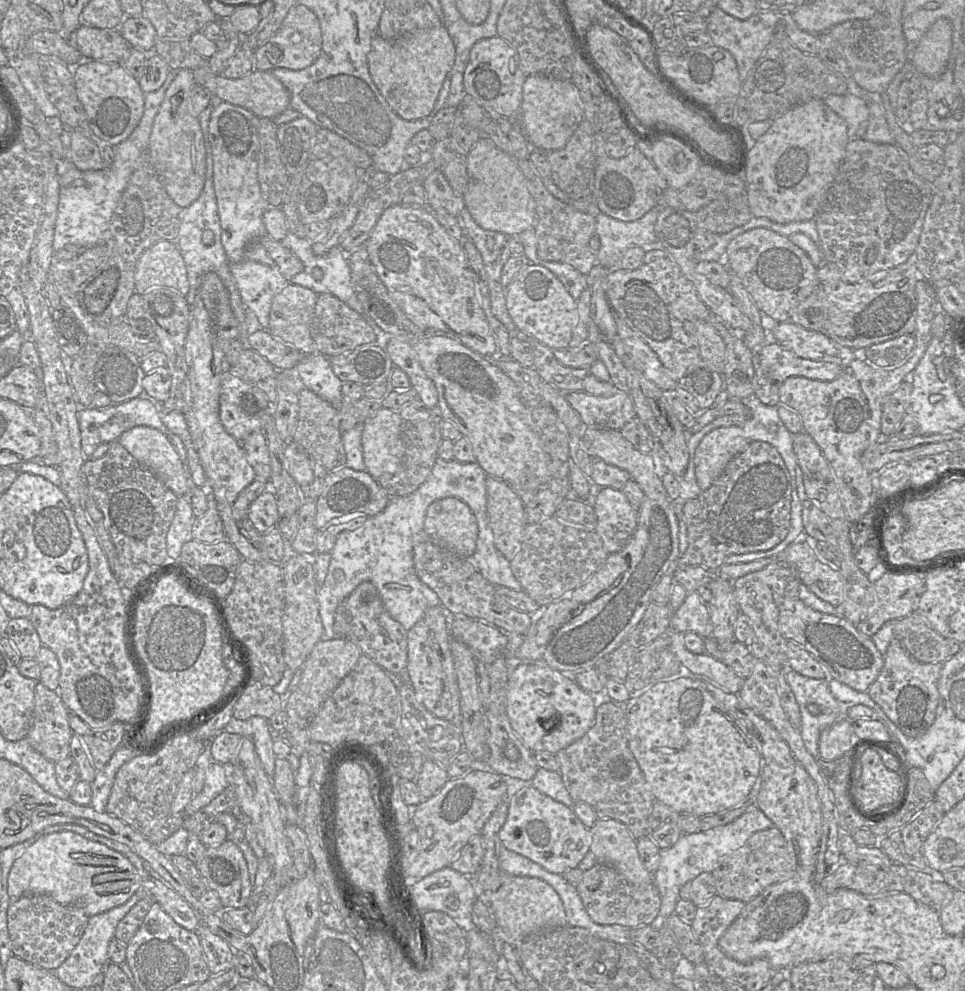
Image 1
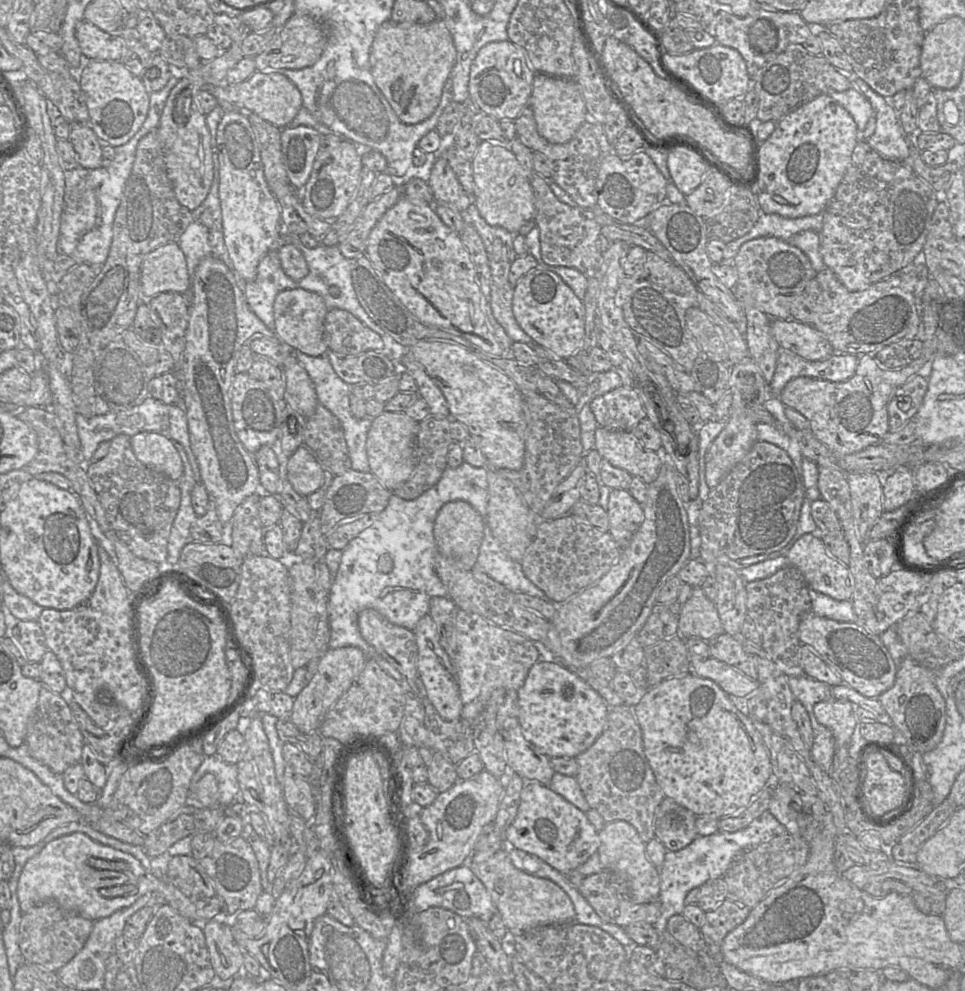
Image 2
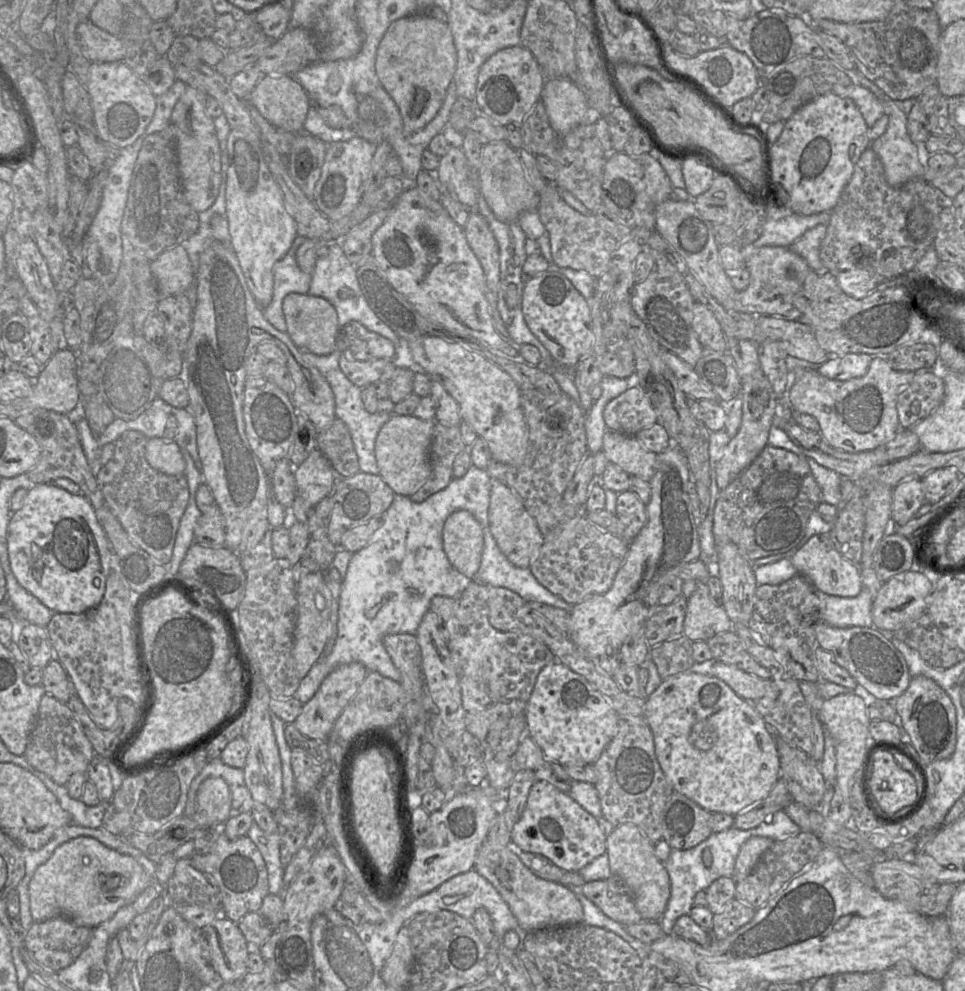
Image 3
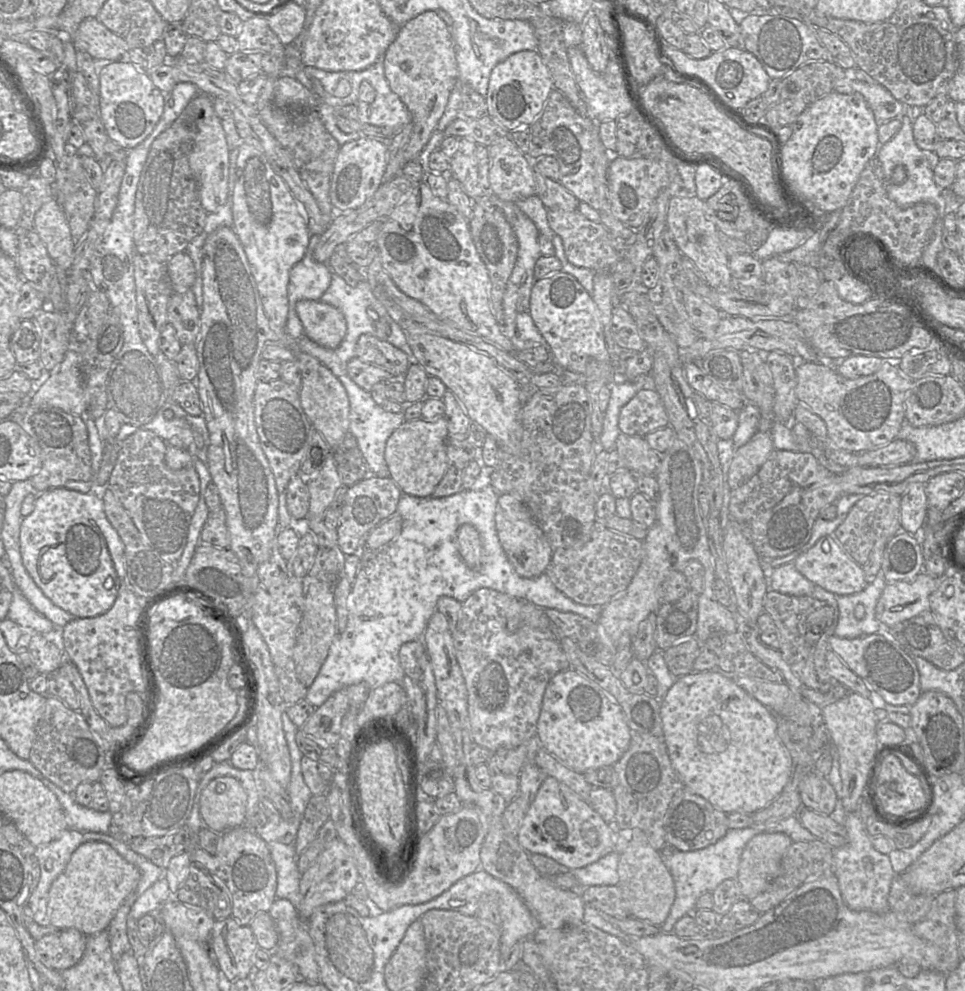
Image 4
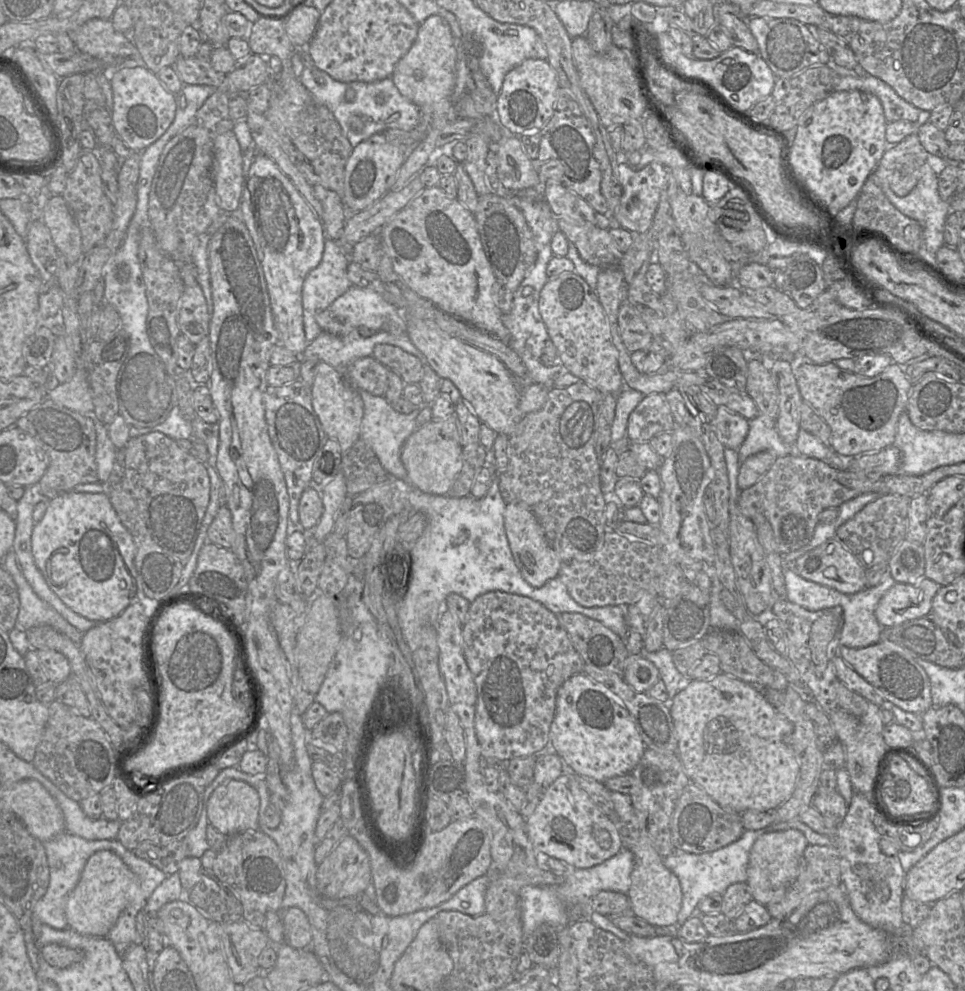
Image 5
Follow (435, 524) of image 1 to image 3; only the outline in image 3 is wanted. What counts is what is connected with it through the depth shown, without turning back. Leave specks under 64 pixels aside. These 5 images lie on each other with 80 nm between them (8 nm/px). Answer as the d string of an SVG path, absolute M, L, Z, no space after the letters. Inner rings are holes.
M467 510L452 513L444 524L442 539L453 568L467 578L475 577L484 546L483 530L478 520Z

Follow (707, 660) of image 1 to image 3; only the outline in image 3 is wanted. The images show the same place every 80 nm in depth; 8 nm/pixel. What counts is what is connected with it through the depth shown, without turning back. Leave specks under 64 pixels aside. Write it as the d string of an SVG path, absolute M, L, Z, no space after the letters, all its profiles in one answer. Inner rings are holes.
M721 662L694 663L691 671L719 678L738 696L747 701L757 701L761 698L776 698L779 695L779 689L771 679L761 679Z

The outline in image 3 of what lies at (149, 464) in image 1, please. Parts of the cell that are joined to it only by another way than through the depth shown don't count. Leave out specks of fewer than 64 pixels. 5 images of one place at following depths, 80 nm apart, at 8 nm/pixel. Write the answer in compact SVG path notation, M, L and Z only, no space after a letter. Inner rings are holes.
M161 438L148 439L145 457L153 469L165 475L181 475L185 471L186 464L180 448L172 441Z

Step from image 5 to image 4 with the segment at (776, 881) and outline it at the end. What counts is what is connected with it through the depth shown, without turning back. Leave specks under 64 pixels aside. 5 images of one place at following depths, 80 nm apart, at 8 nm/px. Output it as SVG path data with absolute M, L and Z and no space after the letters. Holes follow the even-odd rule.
M784 833L759 834L747 843L736 878L744 899L751 900L766 889L778 875L781 860L792 843Z

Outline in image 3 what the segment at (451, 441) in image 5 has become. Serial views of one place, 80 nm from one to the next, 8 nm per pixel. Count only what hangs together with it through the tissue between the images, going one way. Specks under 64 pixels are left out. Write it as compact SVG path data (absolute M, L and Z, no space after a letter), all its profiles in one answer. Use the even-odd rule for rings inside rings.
M392 414L380 429L375 441L375 456L379 476L394 491L407 497L415 494L431 474L429 451L433 437L434 420L422 420L413 415Z

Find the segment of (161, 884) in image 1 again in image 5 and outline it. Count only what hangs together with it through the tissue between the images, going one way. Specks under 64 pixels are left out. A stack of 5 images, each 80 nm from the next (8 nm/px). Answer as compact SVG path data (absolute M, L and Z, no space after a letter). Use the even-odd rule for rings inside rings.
M100 850L87 860L76 887L67 896L65 915L68 928L77 933L106 937L136 886L136 877L123 860L109 850Z

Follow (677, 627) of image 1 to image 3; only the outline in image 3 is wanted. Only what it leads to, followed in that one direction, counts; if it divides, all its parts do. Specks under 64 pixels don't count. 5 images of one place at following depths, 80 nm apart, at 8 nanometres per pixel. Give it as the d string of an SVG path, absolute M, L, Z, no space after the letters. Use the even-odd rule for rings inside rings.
M698 582L697 588L687 600L683 634L693 641L706 641L712 636L733 629L733 623L721 604L710 597L705 582Z

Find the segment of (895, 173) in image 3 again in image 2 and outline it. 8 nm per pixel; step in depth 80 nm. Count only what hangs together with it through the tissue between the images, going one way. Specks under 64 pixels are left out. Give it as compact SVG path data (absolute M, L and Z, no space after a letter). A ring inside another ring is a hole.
M860 77L857 85L858 90L871 103L876 119L875 132L867 142L883 158L907 162L910 155L910 137L904 132L896 110Z

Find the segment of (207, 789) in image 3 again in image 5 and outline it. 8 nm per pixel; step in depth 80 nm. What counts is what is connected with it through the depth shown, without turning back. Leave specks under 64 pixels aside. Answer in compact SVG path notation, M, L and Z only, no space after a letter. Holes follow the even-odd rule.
M241 780L218 786L207 802L209 824L225 836L259 829L260 798L257 790Z

